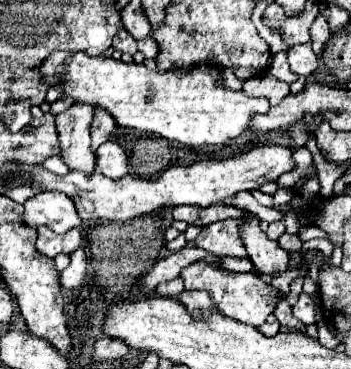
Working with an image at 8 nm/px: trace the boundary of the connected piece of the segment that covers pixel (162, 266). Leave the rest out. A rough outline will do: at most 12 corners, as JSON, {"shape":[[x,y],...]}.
{"shape":[[187,245],[159,259],[141,279],[143,293],[175,279],[197,261],[219,263],[205,249]]}

